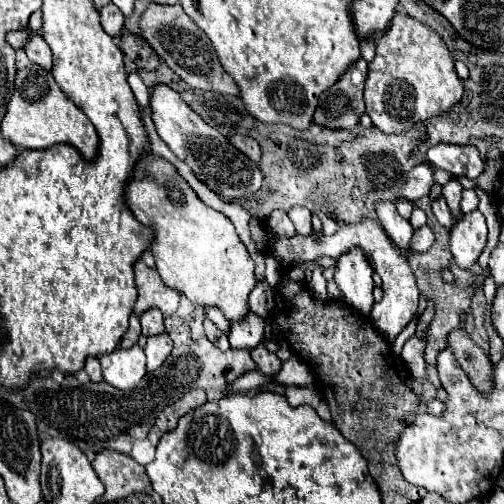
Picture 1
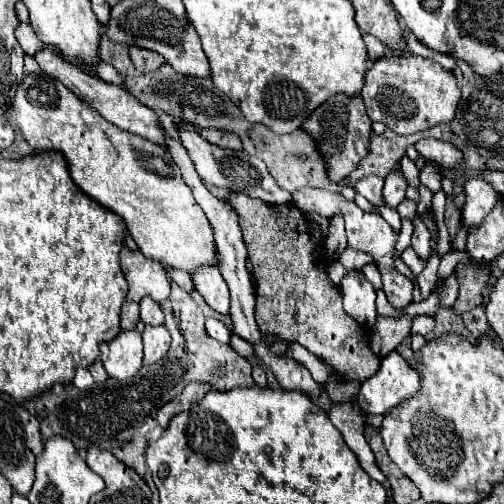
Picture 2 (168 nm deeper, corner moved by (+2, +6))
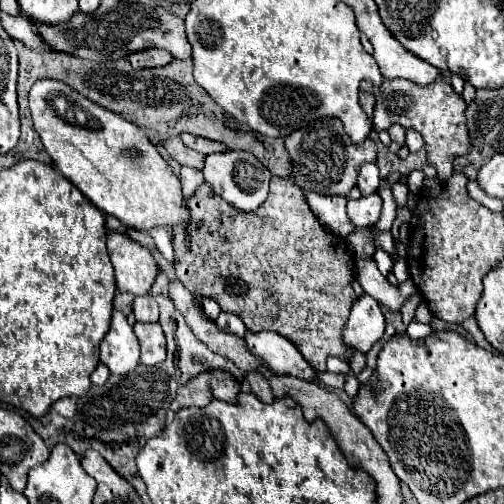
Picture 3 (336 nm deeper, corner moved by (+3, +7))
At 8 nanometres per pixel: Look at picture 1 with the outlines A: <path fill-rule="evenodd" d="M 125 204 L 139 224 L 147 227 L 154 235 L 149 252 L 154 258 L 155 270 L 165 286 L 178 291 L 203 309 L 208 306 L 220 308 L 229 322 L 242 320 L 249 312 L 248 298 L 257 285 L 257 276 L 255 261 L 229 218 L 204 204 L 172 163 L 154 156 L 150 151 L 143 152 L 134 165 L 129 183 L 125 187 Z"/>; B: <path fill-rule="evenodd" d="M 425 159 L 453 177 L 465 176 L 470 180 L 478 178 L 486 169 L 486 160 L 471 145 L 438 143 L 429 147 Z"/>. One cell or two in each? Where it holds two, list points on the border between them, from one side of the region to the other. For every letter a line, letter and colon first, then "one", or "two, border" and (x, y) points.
A: one
B: one

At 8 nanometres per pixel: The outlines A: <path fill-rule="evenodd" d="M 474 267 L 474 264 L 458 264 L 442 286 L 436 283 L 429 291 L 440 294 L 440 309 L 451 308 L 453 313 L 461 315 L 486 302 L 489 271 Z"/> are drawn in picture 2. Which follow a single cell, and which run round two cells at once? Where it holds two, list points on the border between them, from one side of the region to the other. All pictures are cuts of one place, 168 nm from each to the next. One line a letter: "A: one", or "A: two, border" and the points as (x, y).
A: two, border (455, 270), (459, 288), (456, 300), (451, 307)

